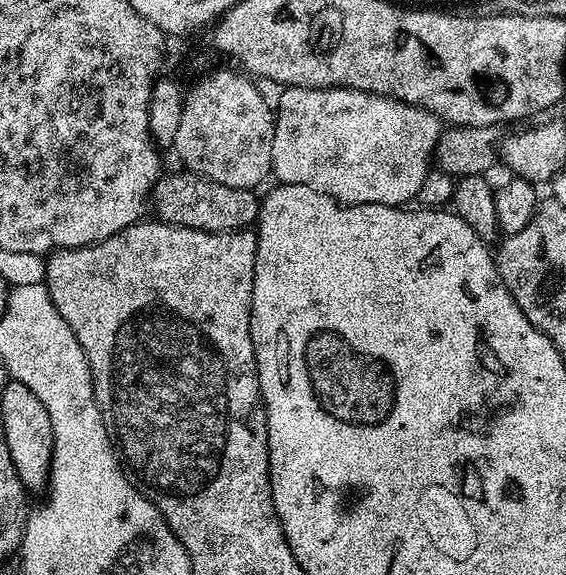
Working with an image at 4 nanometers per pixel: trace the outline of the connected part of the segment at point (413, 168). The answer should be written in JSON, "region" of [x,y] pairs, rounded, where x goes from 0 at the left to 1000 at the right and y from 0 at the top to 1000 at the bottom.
{"region":[[[507,151],[495,162],[479,278],[488,317],[553,325],[608,357],[712,360],[735,348],[776,245],[772,200],[636,155]]]}

